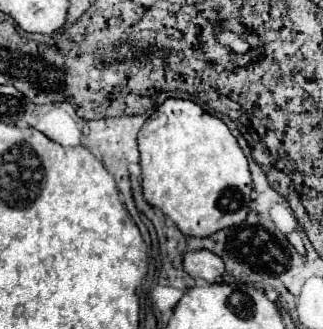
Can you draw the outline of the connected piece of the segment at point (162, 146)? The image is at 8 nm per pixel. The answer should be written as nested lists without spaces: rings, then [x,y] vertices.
[[[167,99],[163,105],[159,105],[151,115],[149,119],[145,121],[145,125],[141,127],[139,131],[139,151],[141,151],[141,171],[143,171],[143,195],[147,199],[149,205],[161,209],[169,219],[173,219],[173,223],[181,229],[183,235],[191,235],[191,237],[209,237],[221,229],[227,229],[227,227],[233,227],[233,225],[241,225],[247,215],[249,215],[249,201],[251,201],[251,173],[249,173],[249,163],[247,163],[247,157],[243,155],[237,139],[231,135],[229,127],[219,119],[219,117],[213,117],[209,113],[205,113],[197,103],[193,101],[185,101],[185,99]]]

